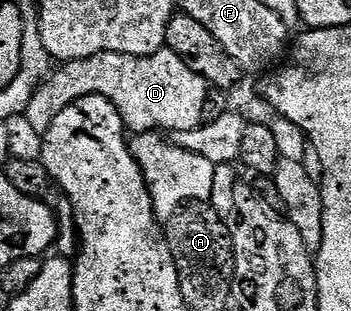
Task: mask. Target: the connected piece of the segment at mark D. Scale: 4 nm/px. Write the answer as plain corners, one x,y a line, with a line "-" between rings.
168,48
158,50
152,56
128,56
108,52
87,58
77,58
75,62
61,63
34,91
24,115
33,128
44,132
50,127
52,120
56,120
56,116
60,116
60,112
64,112
64,108
68,108
68,104
72,104
84,96
104,96
120,112
123,127
127,131
133,132
135,135
146,131
166,132
164,130
179,134
203,125
202,113
206,110
206,90
208,91
208,83
199,74
192,72
192,68
188,68
188,64
183,58
176,56
176,52
172,52

